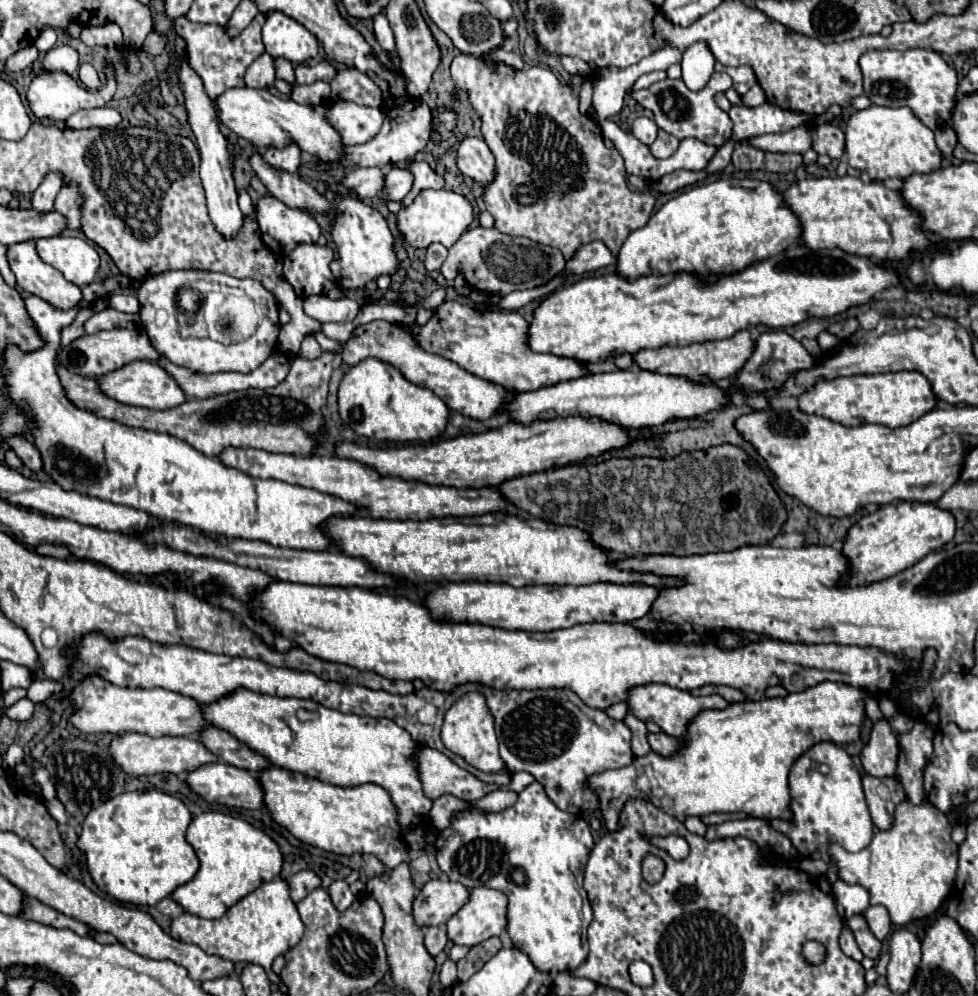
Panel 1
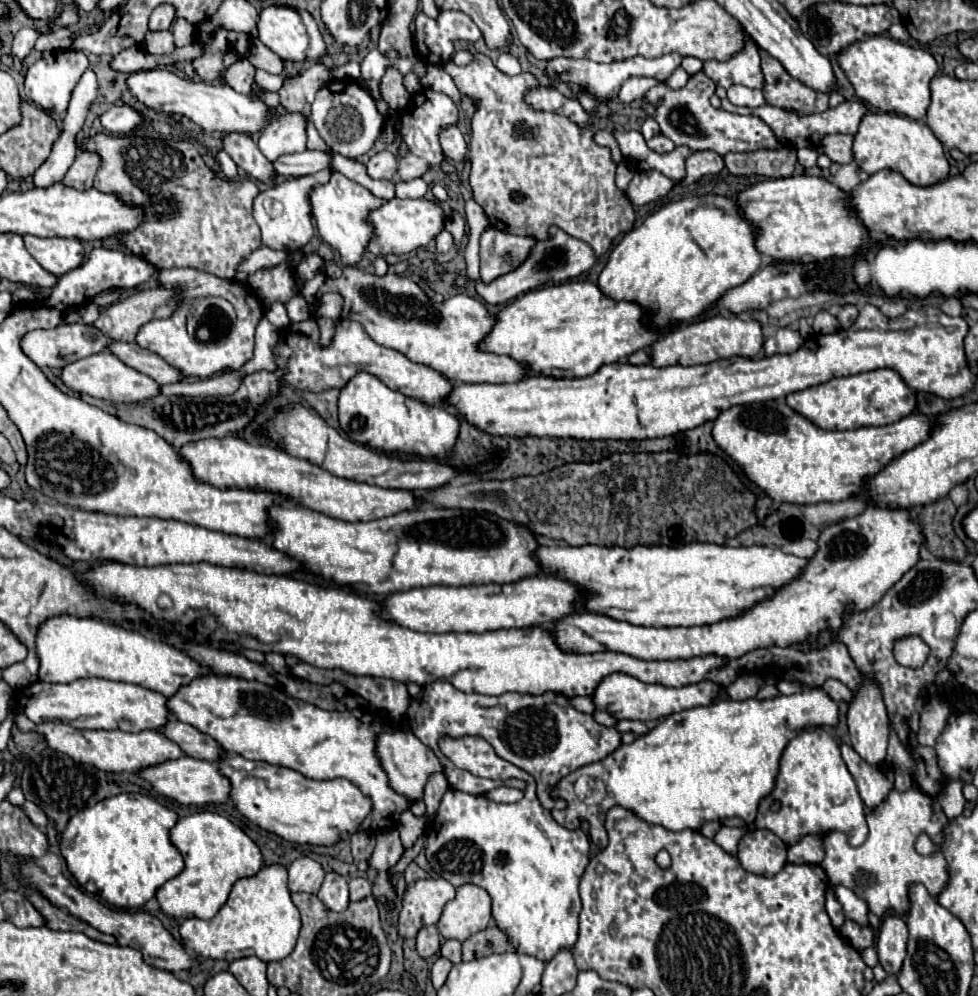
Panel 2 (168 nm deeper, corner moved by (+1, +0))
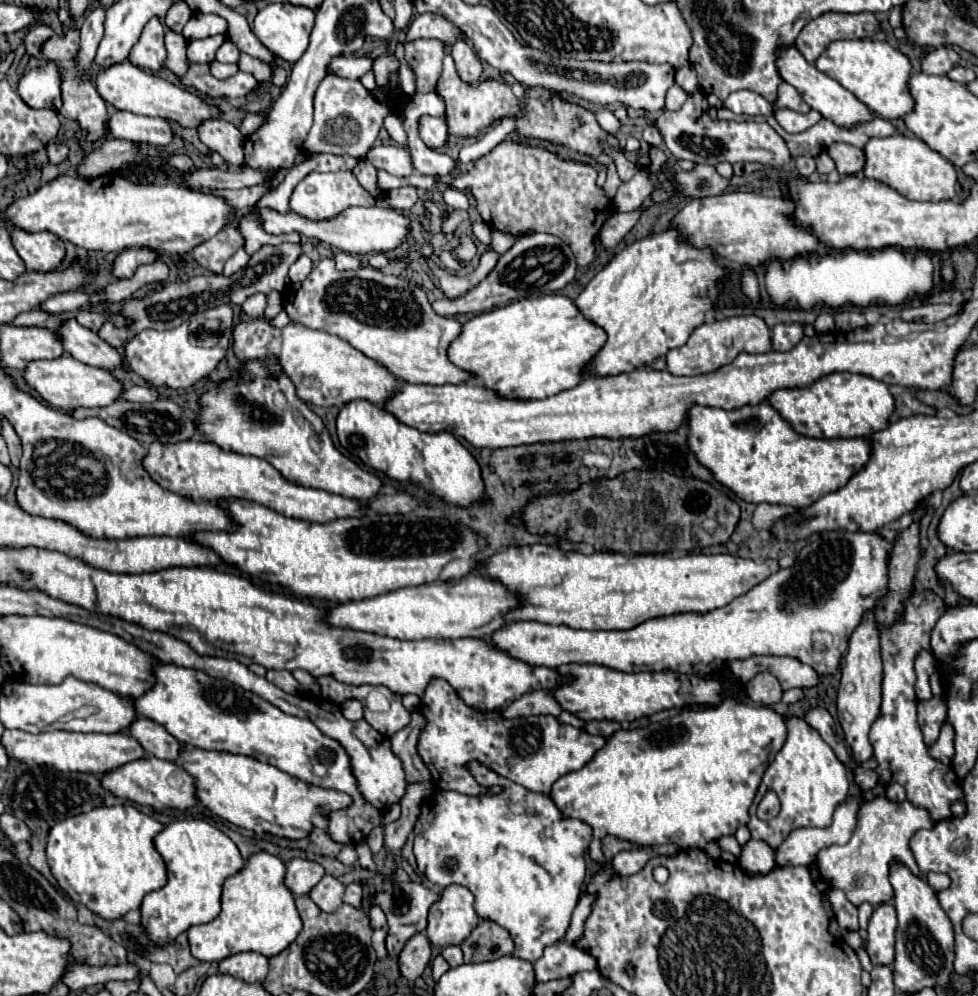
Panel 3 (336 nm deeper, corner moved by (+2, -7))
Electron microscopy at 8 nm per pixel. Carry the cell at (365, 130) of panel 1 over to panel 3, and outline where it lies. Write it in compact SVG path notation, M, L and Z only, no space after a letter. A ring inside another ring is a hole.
M327 75L315 93L315 123L303 143L303 149L309 153L351 155L355 159L363 159L377 141L387 113L389 109L379 103L359 81Z

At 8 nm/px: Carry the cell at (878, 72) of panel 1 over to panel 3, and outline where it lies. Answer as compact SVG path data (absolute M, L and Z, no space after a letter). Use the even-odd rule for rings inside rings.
M857 39L857 41L831 43L817 59L815 67L825 75L829 75L831 79L839 81L847 91L851 91L881 119L895 121L915 109L915 99L909 91L909 77L913 65L907 55L893 49L887 41Z

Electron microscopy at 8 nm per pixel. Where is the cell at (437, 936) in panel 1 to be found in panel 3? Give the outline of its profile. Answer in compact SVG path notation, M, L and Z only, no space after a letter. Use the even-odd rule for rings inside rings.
M425 933L413 935L405 949L399 955L399 969L403 977L407 979L417 979L425 971L427 963L431 961L431 943Z

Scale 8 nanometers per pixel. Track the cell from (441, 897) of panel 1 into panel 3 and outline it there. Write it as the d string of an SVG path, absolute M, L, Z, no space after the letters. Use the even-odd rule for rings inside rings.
M387 883L383 891L373 899L387 917L387 951L389 955L399 955L405 947L405 943L415 935L427 929L427 913L433 903L441 899L439 893L431 891L429 887L421 883Z

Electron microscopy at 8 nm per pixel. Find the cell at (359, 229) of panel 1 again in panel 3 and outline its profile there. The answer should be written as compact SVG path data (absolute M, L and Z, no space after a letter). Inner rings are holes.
M337 171L337 173L309 173L291 195L291 211L309 219L309 221L327 221L337 217L341 211L345 211L351 205L363 205L373 207L377 205L375 197L371 197L353 177L351 171Z

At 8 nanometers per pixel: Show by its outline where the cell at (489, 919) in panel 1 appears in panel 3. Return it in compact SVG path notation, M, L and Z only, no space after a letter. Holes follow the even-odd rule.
M447 887L441 901L429 909L427 937L431 945L461 945L479 923L473 903L473 893L467 887Z

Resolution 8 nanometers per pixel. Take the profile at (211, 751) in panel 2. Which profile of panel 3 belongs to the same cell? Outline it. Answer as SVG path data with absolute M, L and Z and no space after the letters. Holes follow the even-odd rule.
M137 717L133 727L129 727L129 735L133 735L149 755L155 755L159 759L175 761L183 747L183 743L179 743L173 735L169 735L165 727L147 717Z

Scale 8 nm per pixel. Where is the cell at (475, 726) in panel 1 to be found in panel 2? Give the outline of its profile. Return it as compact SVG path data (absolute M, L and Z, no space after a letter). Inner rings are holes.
M476 736L464 738L442 738L440 750L448 756L458 768L470 770L478 777L487 777L493 780L505 781L510 778L521 779L528 784L524 790L524 798L516 804L498 804L488 800L486 796L472 796L458 790L448 790L436 816L426 826L426 860L432 870L448 880L452 886L462 884L476 884L488 892L492 898L492 918L496 926L506 932L510 944L524 954L530 954L542 962L548 962L560 948L572 948L578 940L578 916L580 916L580 894L578 882L584 874L584 868L590 860L590 840L582 830L568 830L560 826L550 810L544 810L536 796L536 782L528 772L498 758L494 748Z

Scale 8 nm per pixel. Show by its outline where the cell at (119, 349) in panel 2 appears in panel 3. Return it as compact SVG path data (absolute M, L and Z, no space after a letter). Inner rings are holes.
M73 317L67 319L67 323L59 329L61 341L65 351L69 351L75 359L95 365L101 369L119 369L123 365L123 355L105 343L97 333L81 327Z

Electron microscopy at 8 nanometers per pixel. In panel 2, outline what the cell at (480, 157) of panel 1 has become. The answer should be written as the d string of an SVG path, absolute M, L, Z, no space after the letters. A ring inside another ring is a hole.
M450 126L450 128L442 128L440 132L440 146L442 146L442 152L446 158L450 160L464 160L466 152L468 152L468 144L462 136L462 132L458 130L458 126Z

